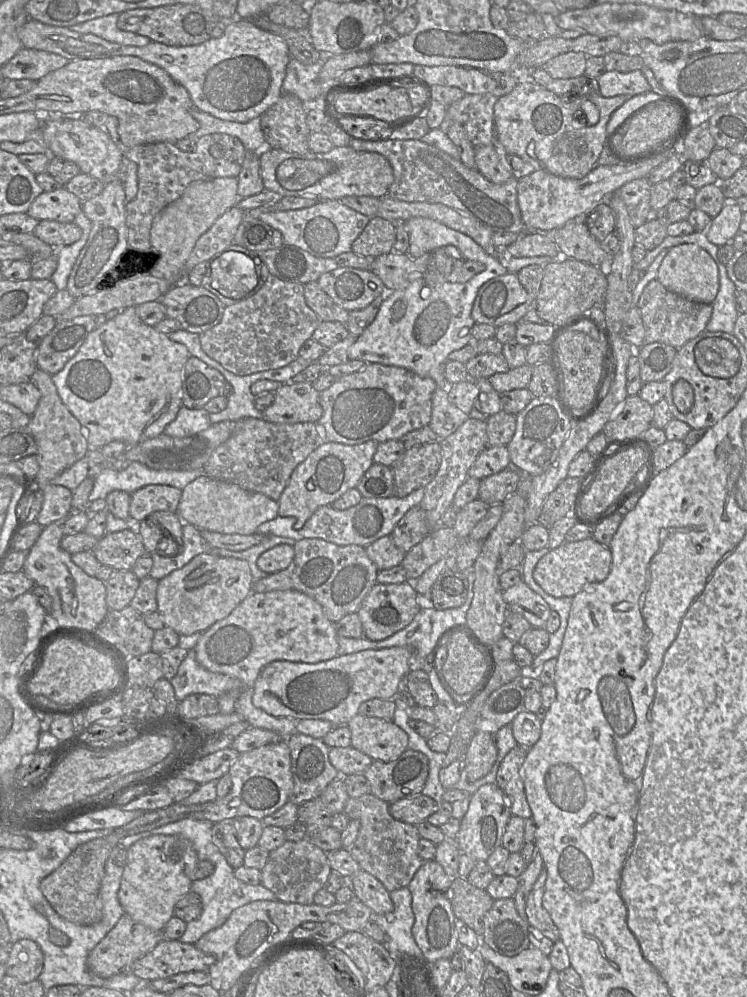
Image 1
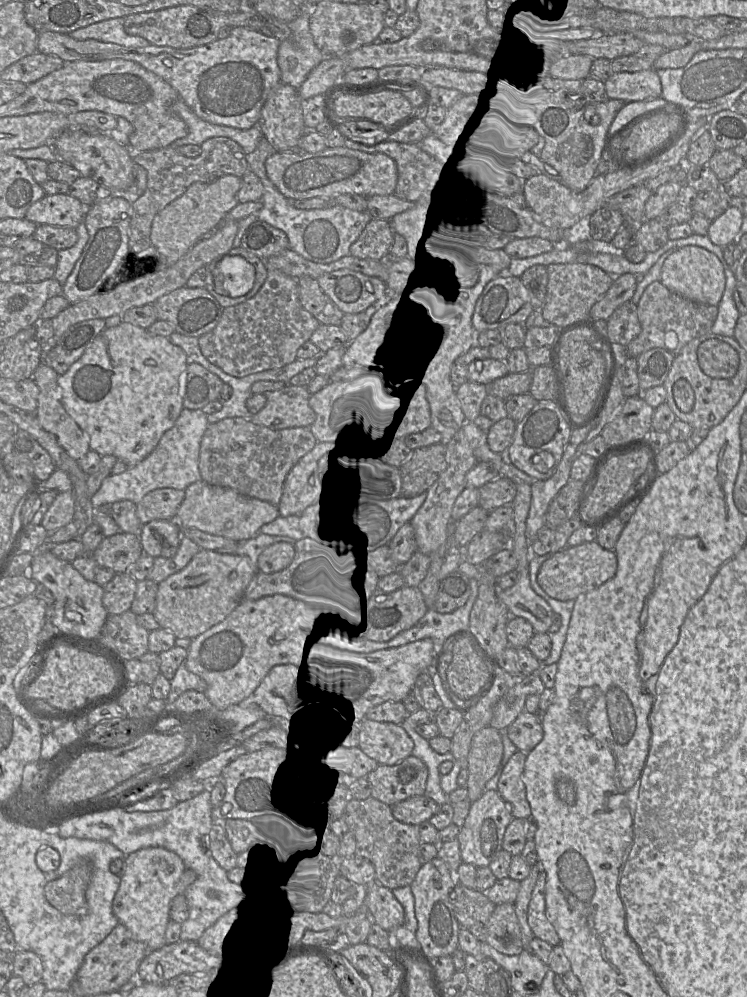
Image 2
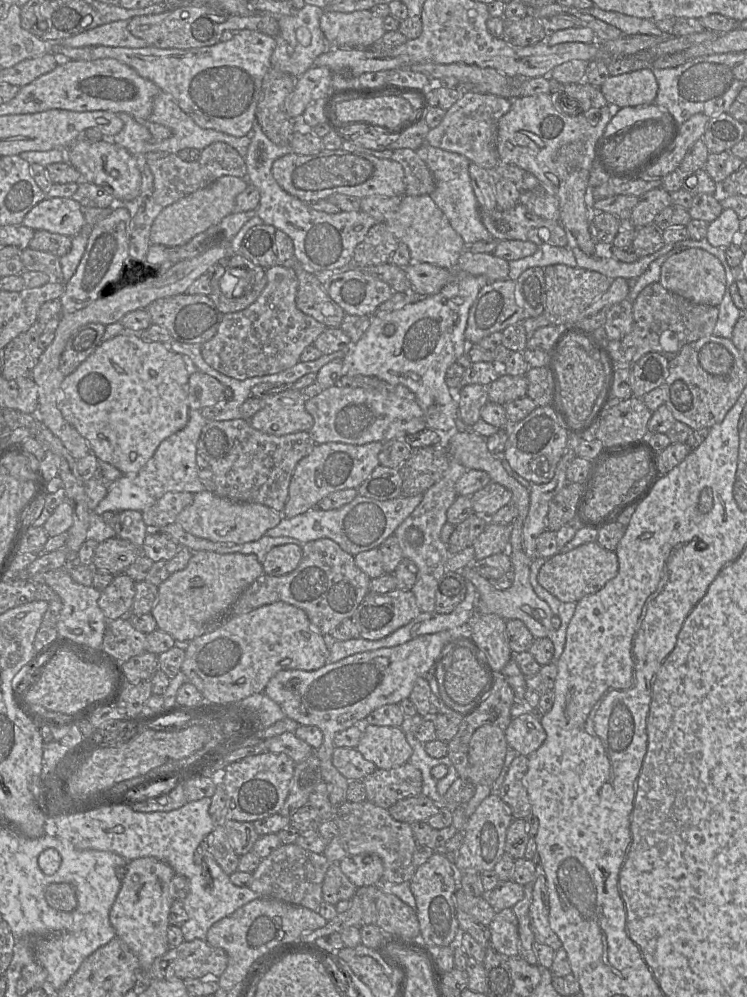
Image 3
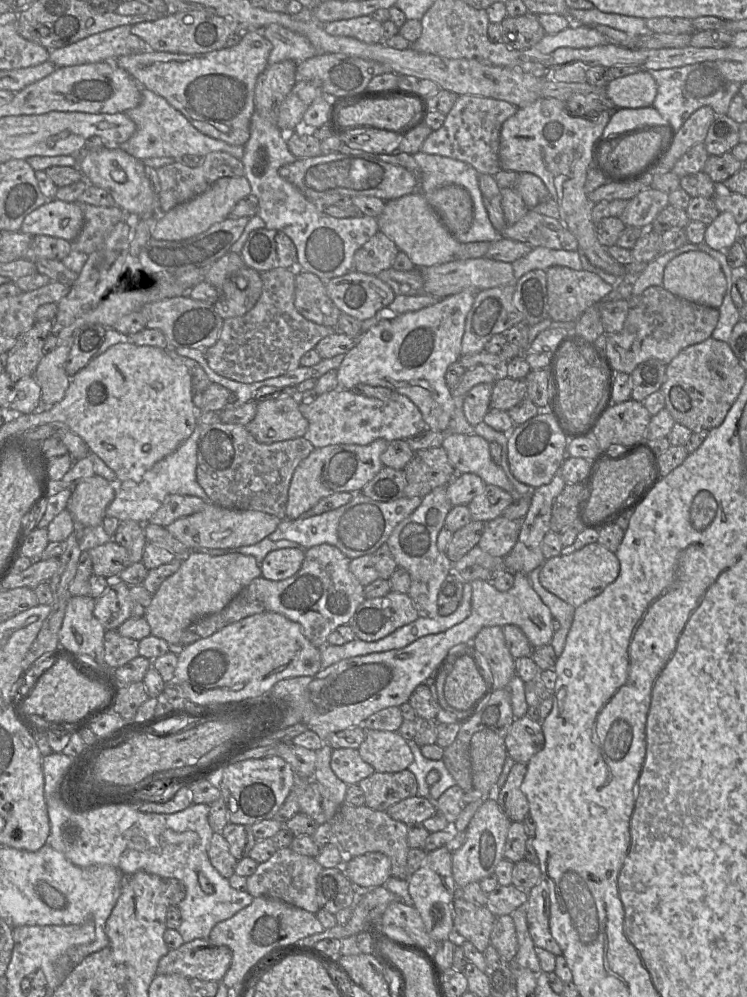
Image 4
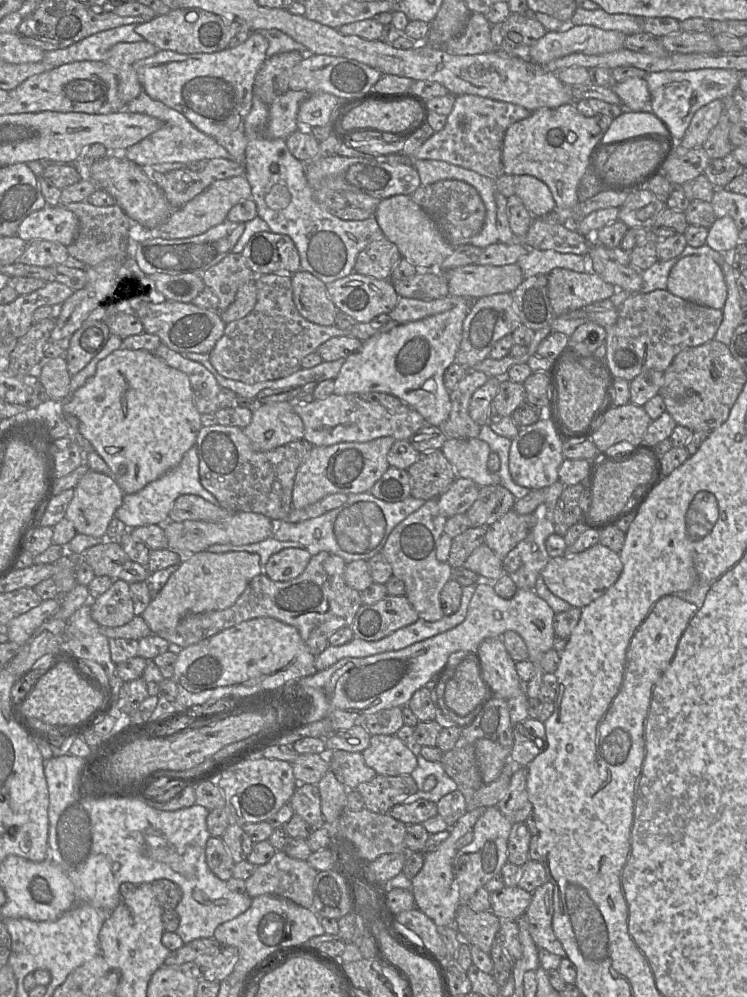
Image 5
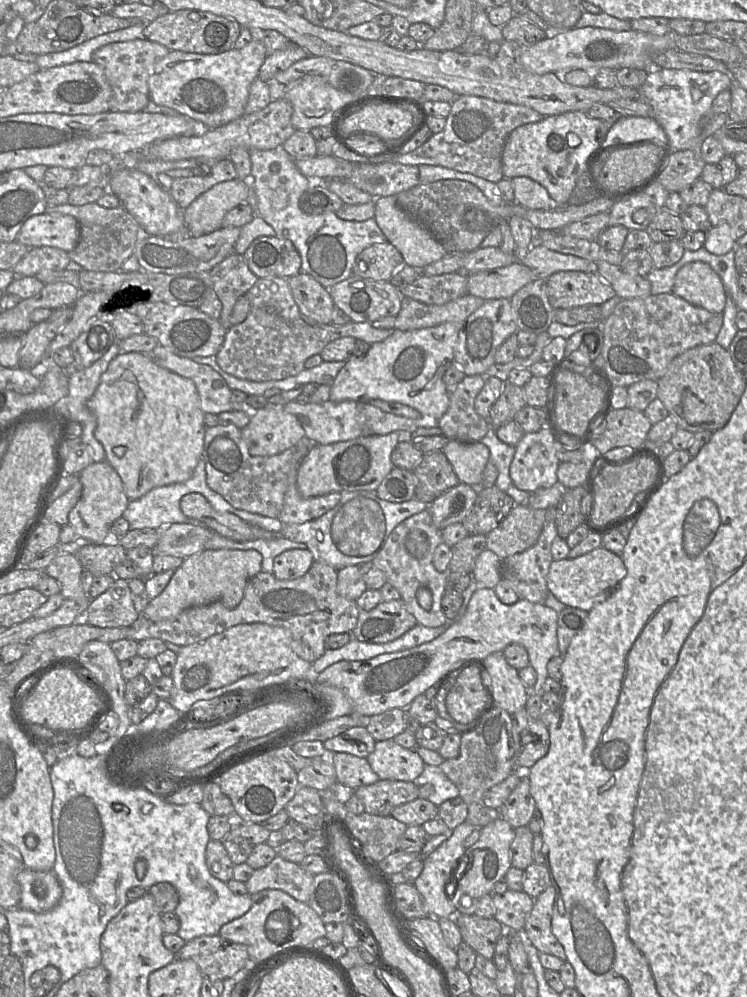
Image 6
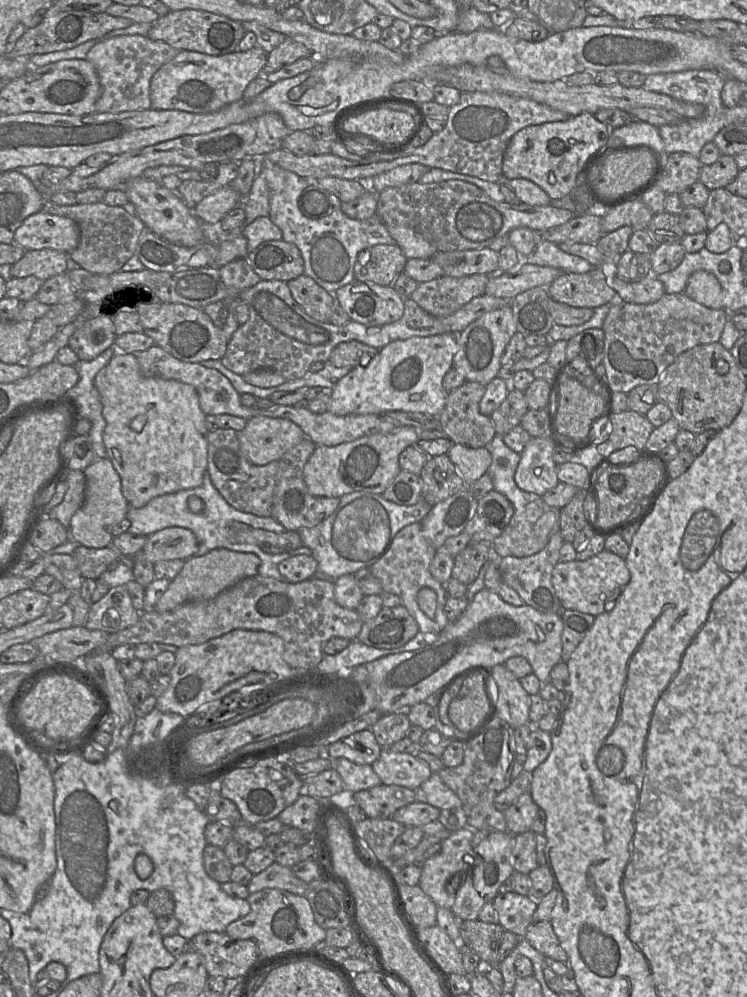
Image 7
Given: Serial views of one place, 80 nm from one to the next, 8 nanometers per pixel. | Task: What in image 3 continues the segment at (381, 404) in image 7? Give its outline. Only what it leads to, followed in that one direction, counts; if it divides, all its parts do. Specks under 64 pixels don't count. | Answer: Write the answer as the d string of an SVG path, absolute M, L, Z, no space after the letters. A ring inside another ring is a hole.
M457 272L454 280L440 292L398 310L371 315L368 329L347 349L342 376L374 376L392 385L408 387L424 412L427 427L440 435L451 434L458 418L458 399L446 384L446 372L468 348L465 329L469 310L479 291L488 283L486 276ZM387 324L395 325L391 336L384 334Z

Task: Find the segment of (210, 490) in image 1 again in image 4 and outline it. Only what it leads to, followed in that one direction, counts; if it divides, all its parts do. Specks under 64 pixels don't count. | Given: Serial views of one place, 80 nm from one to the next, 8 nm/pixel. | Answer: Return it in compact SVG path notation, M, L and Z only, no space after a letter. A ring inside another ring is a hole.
M207 502L201 511L181 517L166 528L190 551L197 551L254 545L274 532L280 521L278 517L262 511L227 509Z

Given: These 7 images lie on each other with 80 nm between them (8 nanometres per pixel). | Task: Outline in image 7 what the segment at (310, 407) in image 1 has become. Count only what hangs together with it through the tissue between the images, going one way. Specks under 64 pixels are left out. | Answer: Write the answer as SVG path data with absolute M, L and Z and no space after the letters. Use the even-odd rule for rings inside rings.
M256 416L248 419L245 428L238 432L239 445L243 455L256 466L278 461L305 437L302 429L291 420L266 416Z

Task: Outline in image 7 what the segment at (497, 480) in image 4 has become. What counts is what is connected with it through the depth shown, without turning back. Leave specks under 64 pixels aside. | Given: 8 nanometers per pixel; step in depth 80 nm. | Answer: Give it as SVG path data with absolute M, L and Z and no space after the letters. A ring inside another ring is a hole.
M453 444L447 453L466 485L470 485L485 474L491 465L492 456L485 447L470 448Z

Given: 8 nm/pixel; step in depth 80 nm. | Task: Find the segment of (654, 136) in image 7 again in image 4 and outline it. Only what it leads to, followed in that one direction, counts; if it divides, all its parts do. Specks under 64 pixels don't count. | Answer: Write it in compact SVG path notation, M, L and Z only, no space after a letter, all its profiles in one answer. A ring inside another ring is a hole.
M653 107L615 109L611 113L602 137L603 140L647 129L666 130L668 121Z

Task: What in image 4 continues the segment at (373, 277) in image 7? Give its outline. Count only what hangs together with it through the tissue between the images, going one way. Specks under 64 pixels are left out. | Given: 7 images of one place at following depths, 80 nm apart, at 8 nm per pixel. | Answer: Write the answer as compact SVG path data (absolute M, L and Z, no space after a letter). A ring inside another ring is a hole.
M378 231L355 252L353 269L377 276L381 271L392 267L398 252L395 243Z

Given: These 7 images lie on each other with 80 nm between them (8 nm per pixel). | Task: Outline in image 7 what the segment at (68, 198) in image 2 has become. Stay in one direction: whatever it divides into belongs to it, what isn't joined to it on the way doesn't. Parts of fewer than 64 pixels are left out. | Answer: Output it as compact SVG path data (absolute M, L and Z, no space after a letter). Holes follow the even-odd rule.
M43 211L29 216L14 234L14 243L25 251L54 249L72 252L80 241L80 229L71 219Z

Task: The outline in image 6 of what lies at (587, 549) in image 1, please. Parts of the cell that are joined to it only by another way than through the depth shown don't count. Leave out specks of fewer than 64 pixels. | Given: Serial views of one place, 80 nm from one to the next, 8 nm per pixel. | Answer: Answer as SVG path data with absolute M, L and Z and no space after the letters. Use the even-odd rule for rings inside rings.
M600 546L577 558L553 560L547 574L547 586L550 593L567 607L590 611L613 593L626 574L621 555Z

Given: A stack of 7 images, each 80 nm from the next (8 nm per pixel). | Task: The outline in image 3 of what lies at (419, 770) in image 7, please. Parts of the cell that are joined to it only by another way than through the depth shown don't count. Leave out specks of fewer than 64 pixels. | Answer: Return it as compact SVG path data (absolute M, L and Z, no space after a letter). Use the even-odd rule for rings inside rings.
M363 724L362 736L356 748L366 760L374 763L380 769L401 766L408 762L412 755L412 748L406 739L405 733L400 727L393 726Z

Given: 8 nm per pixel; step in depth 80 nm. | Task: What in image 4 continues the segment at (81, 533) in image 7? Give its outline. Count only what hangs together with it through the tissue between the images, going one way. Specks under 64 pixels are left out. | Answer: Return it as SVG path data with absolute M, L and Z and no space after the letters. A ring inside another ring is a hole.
M99 475L81 479L67 503L73 521L84 527L102 525L108 505L115 498L115 484Z

